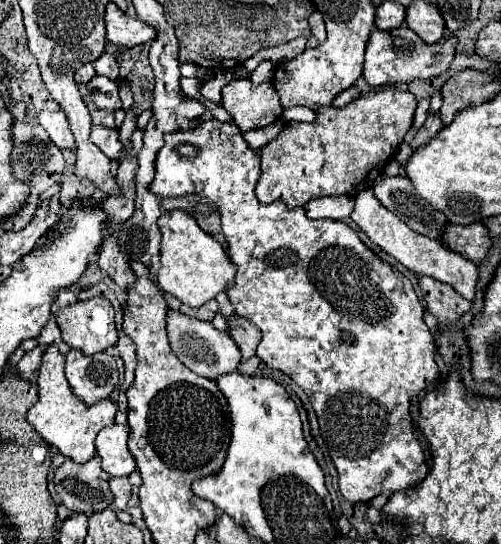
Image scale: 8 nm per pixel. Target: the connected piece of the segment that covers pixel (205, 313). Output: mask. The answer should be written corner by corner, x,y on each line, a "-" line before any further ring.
210,300
210,302
206,302
206,304
198,306
198,308
190,308
190,306
182,304
182,306
180,306
180,312
188,314
188,316
194,316
194,318
198,318
198,320
208,320
208,322
210,322
210,320
214,318
214,314
218,312
218,304
216,304
216,300

